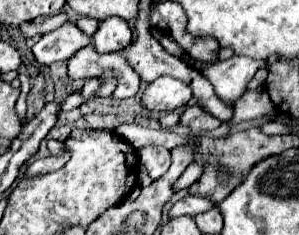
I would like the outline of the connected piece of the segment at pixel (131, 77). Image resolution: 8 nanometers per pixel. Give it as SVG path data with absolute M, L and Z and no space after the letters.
M93 45L79 49L69 59L69 77L71 79L91 79L97 77L101 81L115 79L117 87L113 91L113 99L127 99L133 97L139 89L139 75L133 67L125 61L121 53L95 53Z

